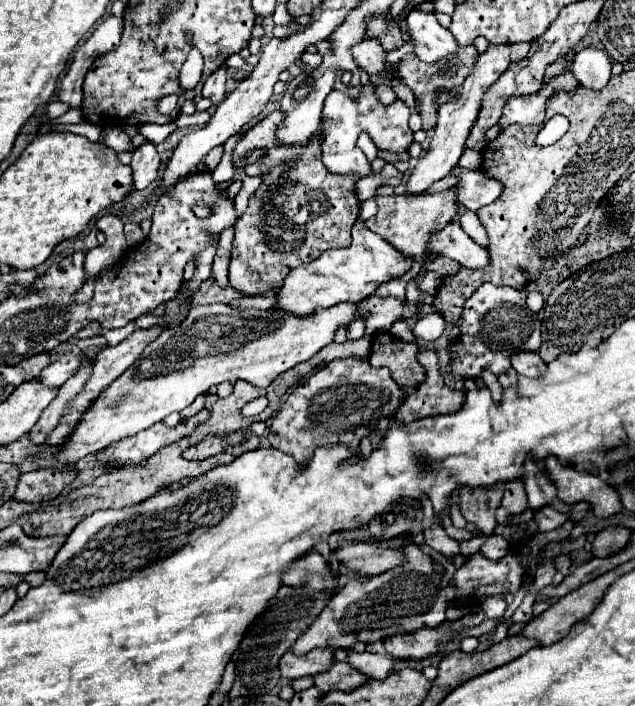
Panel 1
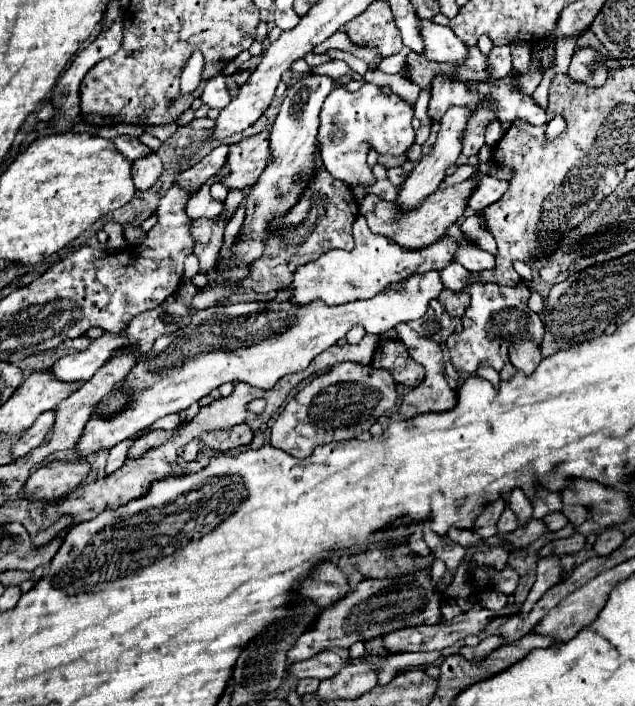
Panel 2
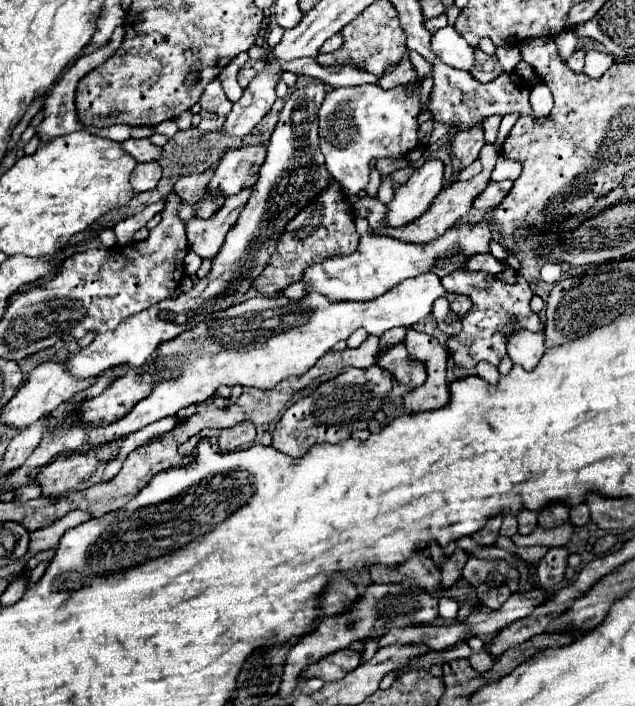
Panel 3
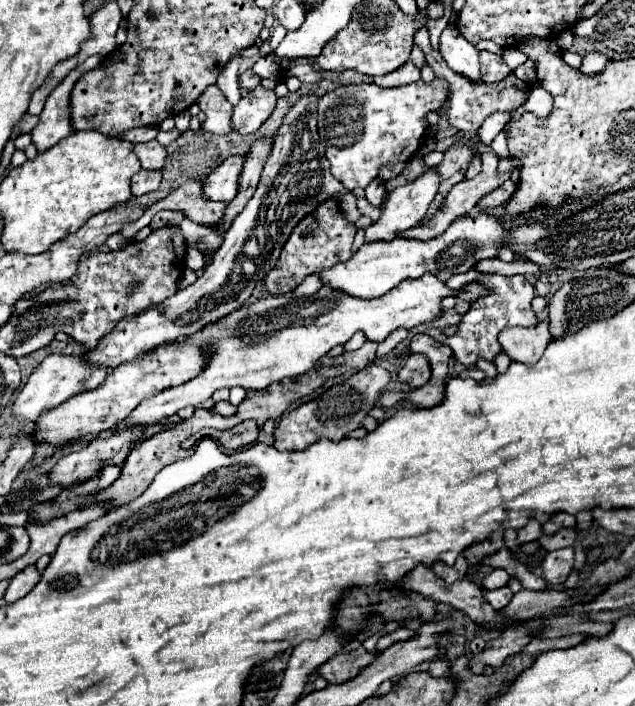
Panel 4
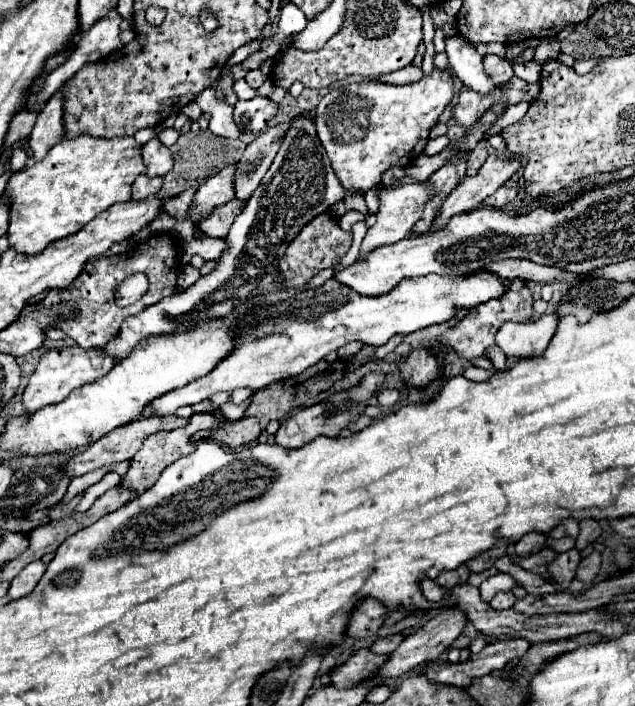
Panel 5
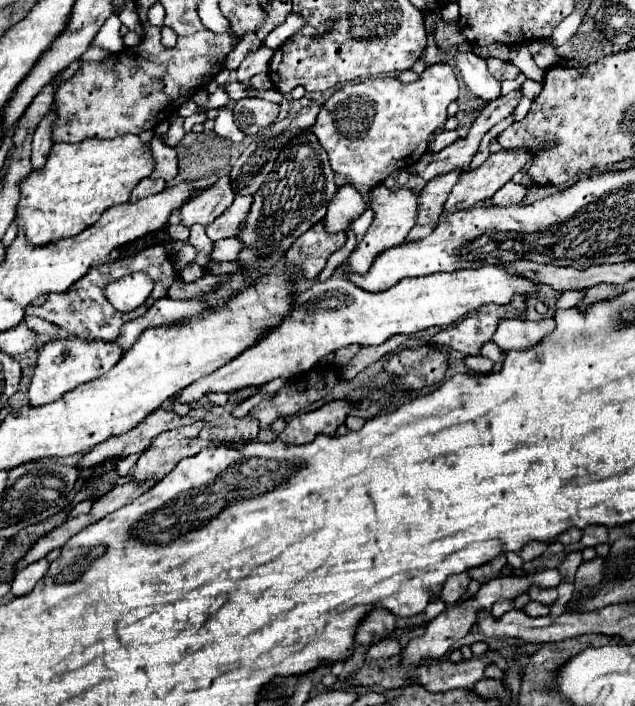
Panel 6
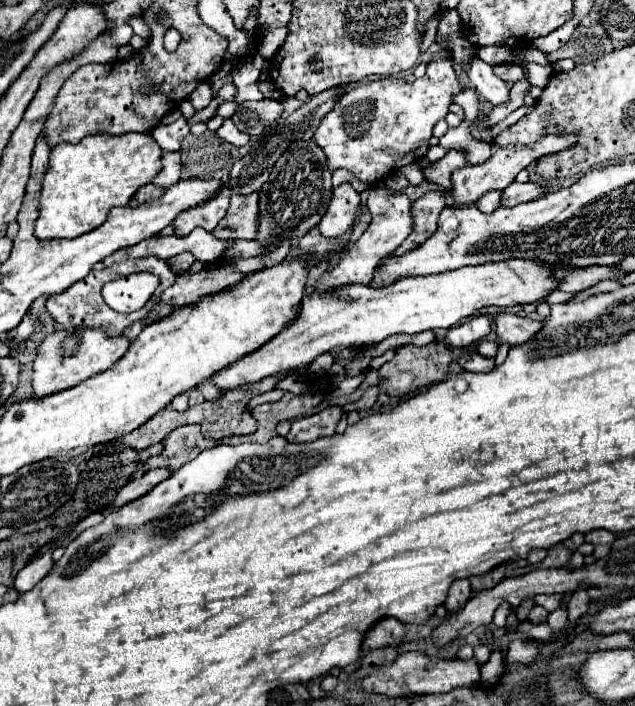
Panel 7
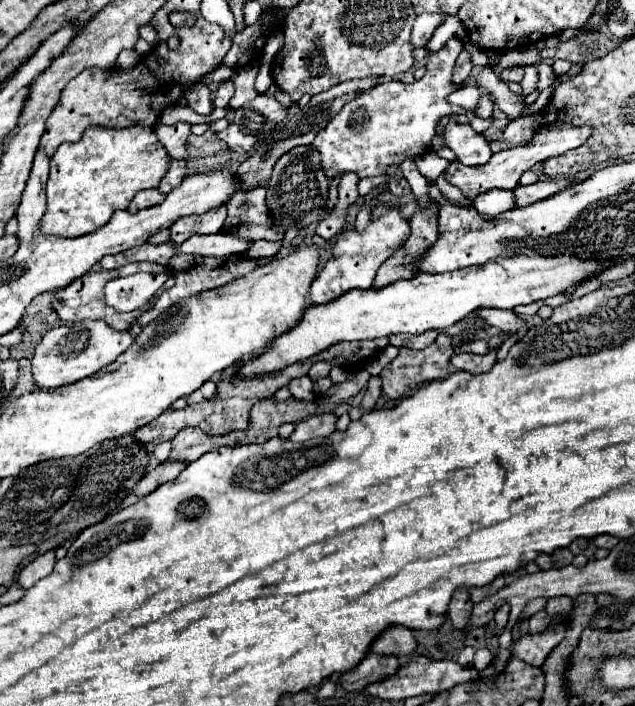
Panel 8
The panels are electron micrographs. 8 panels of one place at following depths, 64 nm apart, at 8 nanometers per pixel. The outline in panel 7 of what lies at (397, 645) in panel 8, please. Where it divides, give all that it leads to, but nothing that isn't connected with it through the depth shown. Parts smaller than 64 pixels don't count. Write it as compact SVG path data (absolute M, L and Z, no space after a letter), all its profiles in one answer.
M380 618L364 636L362 646L372 650L372 648L382 648L382 646L396 646L400 644L404 636L404 626L400 620L396 618Z

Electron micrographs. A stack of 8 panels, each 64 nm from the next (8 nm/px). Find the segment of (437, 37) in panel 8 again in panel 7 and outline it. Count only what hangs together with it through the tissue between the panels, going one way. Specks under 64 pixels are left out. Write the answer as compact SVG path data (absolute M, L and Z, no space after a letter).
M456 9L445 10L440 16L440 26L438 26L438 36L448 36L452 32L460 30L461 18Z

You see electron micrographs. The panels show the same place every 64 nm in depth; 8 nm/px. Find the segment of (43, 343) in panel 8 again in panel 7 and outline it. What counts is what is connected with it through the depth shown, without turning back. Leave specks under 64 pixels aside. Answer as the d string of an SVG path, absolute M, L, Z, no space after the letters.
M78 328L74 332L60 330L60 332L48 334L44 338L44 342L40 344L38 354L34 358L34 378L32 378L34 396L32 398L42 400L52 394L64 392L72 386L96 376L98 372L112 368L130 346L130 342L124 340L122 336L110 338L110 336L104 336L104 332L100 332L100 330L88 330L88 328L80 328L80 330L82 332L78 332Z

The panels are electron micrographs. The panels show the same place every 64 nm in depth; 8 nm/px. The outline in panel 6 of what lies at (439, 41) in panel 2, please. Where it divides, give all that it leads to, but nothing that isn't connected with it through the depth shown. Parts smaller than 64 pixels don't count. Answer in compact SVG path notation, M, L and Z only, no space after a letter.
M456 48L454 62L460 78L470 92L480 96L484 102L496 100L500 96L500 82L496 82L496 78L488 72L484 58L476 56L474 52L464 52Z

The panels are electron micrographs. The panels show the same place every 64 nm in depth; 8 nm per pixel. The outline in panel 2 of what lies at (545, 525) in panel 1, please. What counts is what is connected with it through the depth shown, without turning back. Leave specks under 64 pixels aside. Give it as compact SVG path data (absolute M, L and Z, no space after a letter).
M550 512L550 514L546 514L542 522L548 526L548 530L560 530L560 528L564 528L564 526L568 524L566 516L560 514L560 512Z

